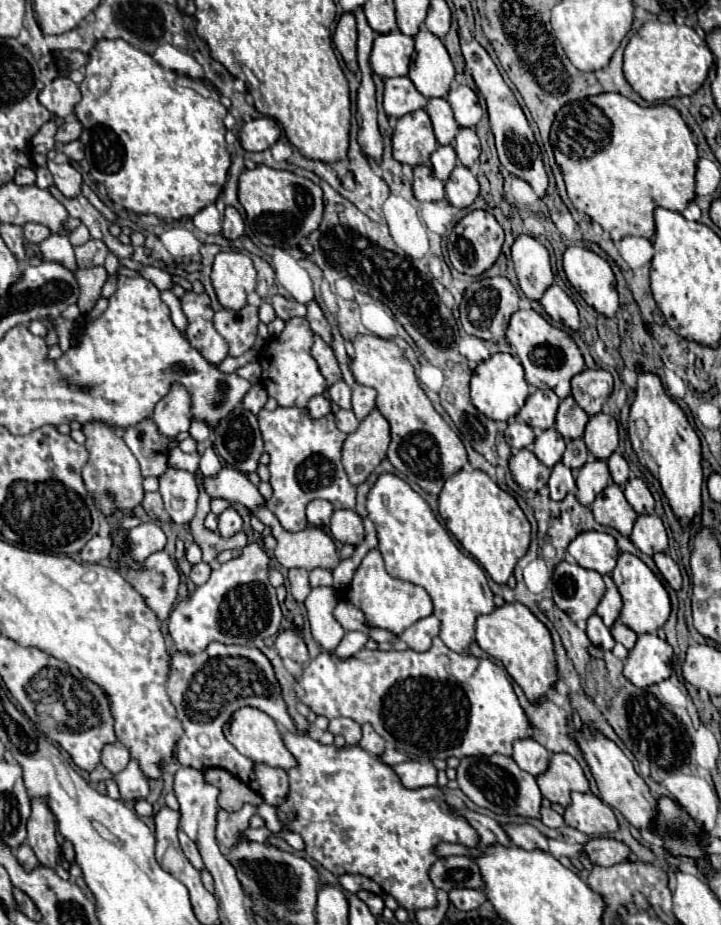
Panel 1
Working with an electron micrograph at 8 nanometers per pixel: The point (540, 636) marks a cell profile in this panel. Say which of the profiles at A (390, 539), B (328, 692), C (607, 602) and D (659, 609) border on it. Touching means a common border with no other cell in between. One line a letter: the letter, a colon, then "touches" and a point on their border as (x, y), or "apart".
A: touches (478, 617)
B: touches (501, 666)
C: apart
D: apart

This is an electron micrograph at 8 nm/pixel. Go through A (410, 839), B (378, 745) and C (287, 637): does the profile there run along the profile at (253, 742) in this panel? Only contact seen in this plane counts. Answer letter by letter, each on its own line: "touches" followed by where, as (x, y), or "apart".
A: touches (288, 751)
B: apart
C: apart

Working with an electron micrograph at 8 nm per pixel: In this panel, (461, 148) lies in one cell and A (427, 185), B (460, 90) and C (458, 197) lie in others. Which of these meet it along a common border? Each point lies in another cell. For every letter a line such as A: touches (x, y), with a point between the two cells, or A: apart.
A: apart
B: touches (467, 127)
C: touches (464, 164)

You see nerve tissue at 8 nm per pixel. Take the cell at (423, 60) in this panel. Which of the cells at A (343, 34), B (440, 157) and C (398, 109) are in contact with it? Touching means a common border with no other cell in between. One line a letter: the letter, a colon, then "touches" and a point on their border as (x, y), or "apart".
A: apart
B: apart
C: touches (416, 87)

